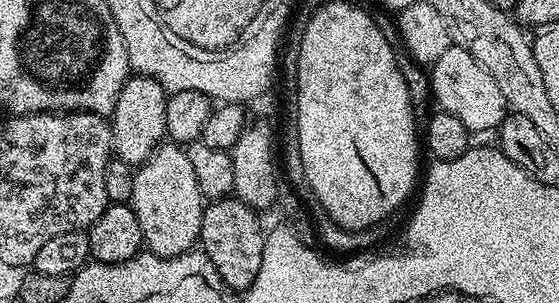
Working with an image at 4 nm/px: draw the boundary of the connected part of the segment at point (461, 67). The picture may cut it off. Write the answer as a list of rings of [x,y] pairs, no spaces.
[[[455,45],[448,47],[442,57],[430,67],[430,95],[439,110],[450,113],[466,125],[469,132],[488,131],[499,128],[506,114],[502,89],[486,73],[486,69],[466,49]]]

